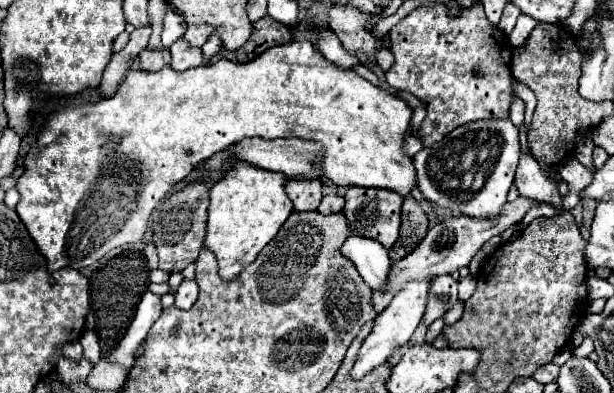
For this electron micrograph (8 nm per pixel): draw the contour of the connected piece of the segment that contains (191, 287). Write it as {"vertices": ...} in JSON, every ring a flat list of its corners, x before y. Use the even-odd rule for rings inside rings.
{"vertices":[[184,280,180,284,180,288,178,288,178,292,176,292,176,304,174,306,182,308,182,310,188,310,196,302,196,298,198,298,198,284,196,284,196,280]]}

